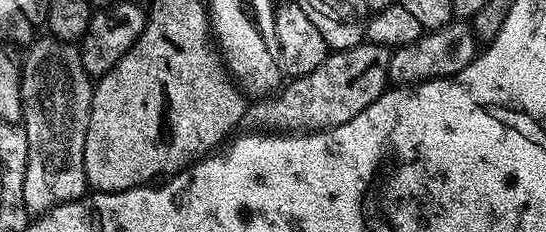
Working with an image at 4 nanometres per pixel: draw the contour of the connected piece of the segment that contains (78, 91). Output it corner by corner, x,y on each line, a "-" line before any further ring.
44,34
44,37
39,40
40,37
27,49
28,57
23,57
18,97
19,111
21,113
24,111
22,127
28,139
28,161
22,194
24,205
32,214
43,214
52,208
57,208
59,204
79,200
89,187
84,169
84,147
86,146
86,130
90,122
94,87
93,77
89,76
82,66
80,50
75,43
57,40
51,34

